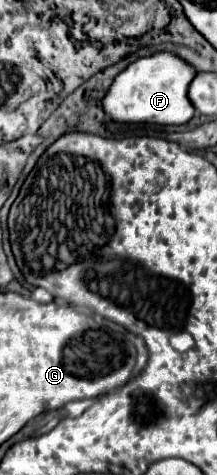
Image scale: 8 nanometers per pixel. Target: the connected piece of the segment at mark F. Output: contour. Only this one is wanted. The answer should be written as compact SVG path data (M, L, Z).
M156 53L140 57L114 79L106 97L102 99L102 109L116 123L184 125L196 113L190 99L186 99L188 85L194 79L194 75L196 75L194 67L174 57L172 53Z

